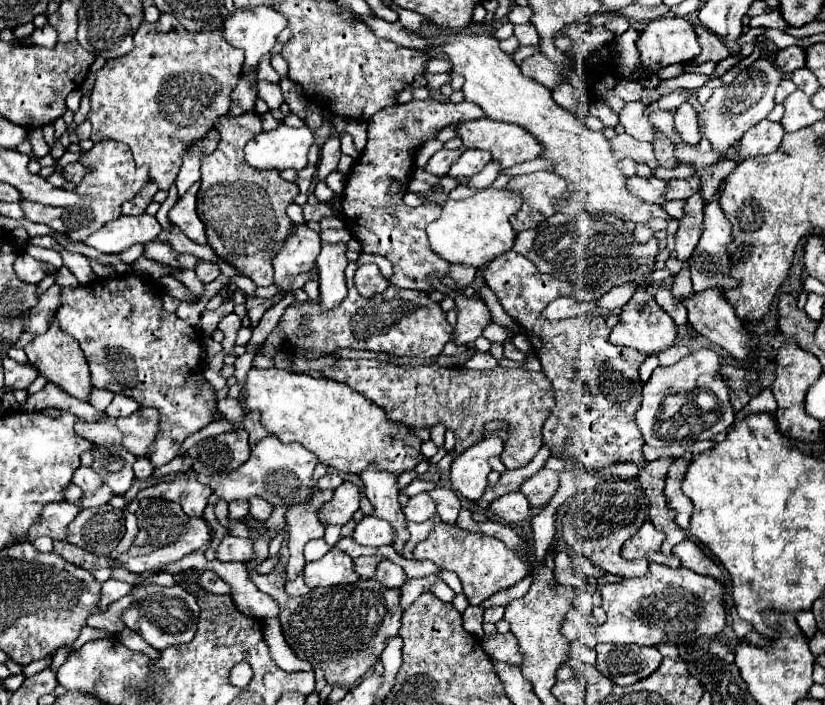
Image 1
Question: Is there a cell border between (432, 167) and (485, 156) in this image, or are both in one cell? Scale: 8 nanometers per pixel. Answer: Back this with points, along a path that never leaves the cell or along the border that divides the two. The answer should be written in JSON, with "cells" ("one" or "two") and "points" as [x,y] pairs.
{"cells":"two","points":[[448,174],[450,172],[450,169],[452,168],[452,165],[460,158],[460,155],[462,155],[464,149]]}

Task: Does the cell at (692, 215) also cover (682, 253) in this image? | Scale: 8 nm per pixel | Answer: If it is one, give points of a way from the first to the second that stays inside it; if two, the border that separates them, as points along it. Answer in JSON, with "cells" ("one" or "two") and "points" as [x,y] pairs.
{"cells":"one","points":[[684,234]]}

